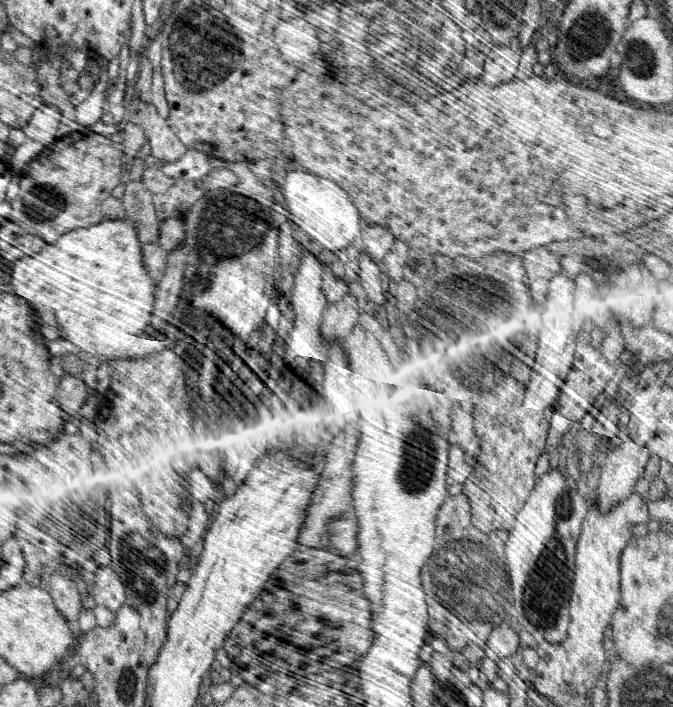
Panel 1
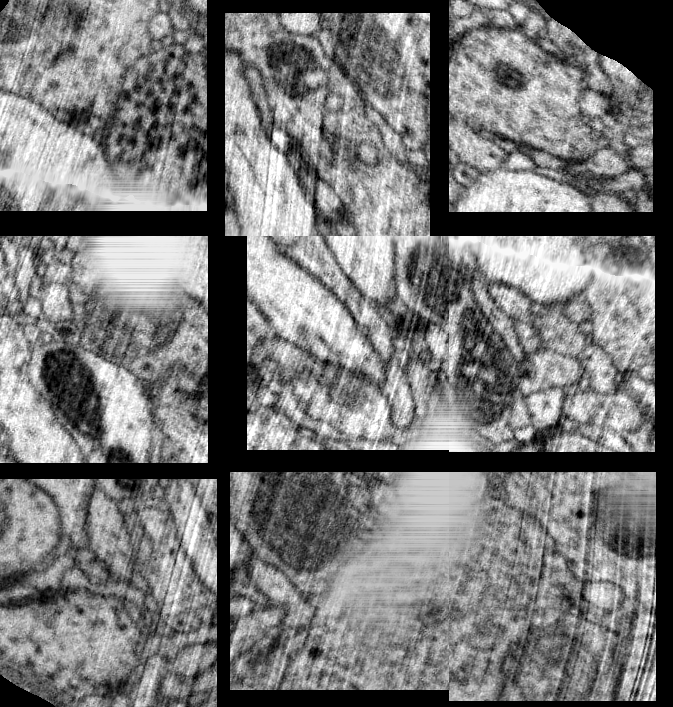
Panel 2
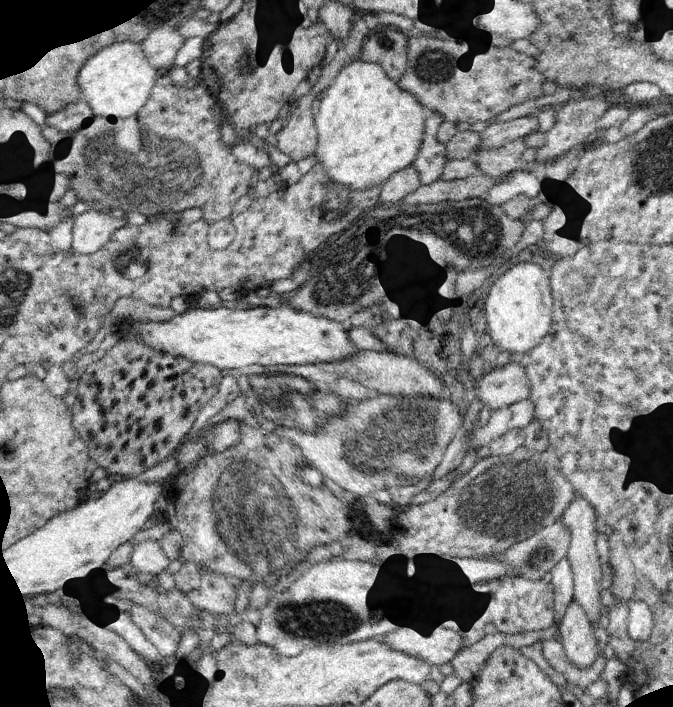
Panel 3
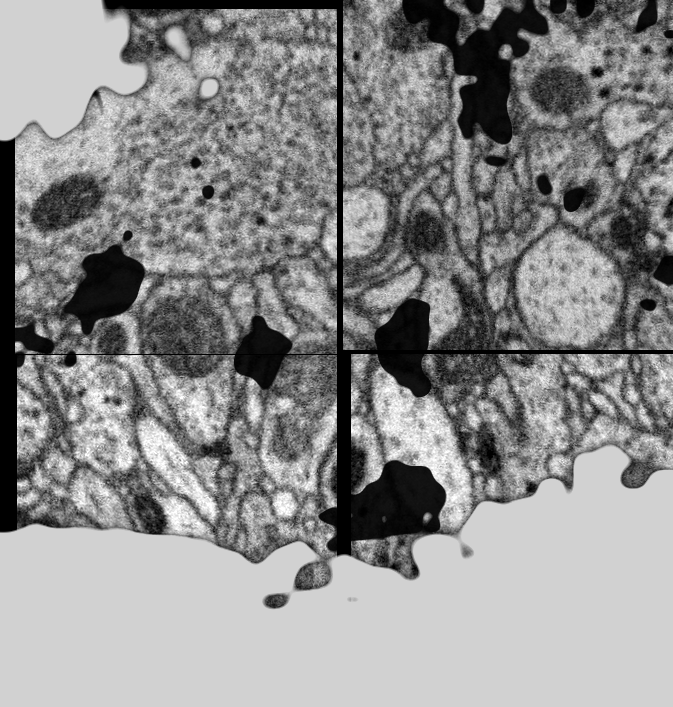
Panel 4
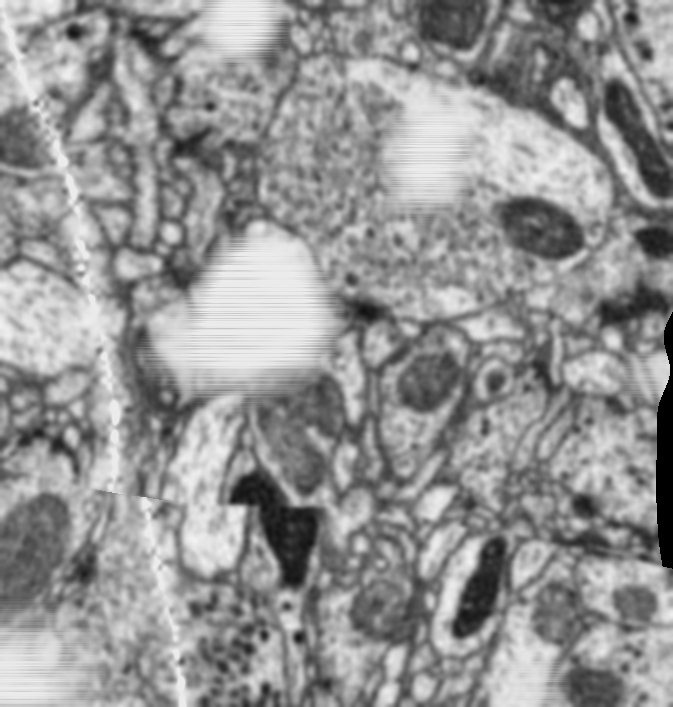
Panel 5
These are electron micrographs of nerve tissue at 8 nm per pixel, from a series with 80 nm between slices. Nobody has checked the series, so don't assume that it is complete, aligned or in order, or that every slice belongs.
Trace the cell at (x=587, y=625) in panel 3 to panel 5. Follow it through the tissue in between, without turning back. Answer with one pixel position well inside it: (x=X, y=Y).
(x=594, y=373)

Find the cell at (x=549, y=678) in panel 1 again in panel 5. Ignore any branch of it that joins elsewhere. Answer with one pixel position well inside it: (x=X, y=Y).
(x=543, y=619)

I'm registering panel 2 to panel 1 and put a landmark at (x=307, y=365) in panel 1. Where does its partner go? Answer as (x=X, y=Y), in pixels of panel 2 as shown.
(x=423, y=346)

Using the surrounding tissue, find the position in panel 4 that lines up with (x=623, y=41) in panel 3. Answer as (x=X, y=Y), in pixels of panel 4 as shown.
(x=560, y=39)

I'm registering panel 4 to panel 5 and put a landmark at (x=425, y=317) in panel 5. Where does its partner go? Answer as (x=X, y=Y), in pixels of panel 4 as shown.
(x=202, y=273)

